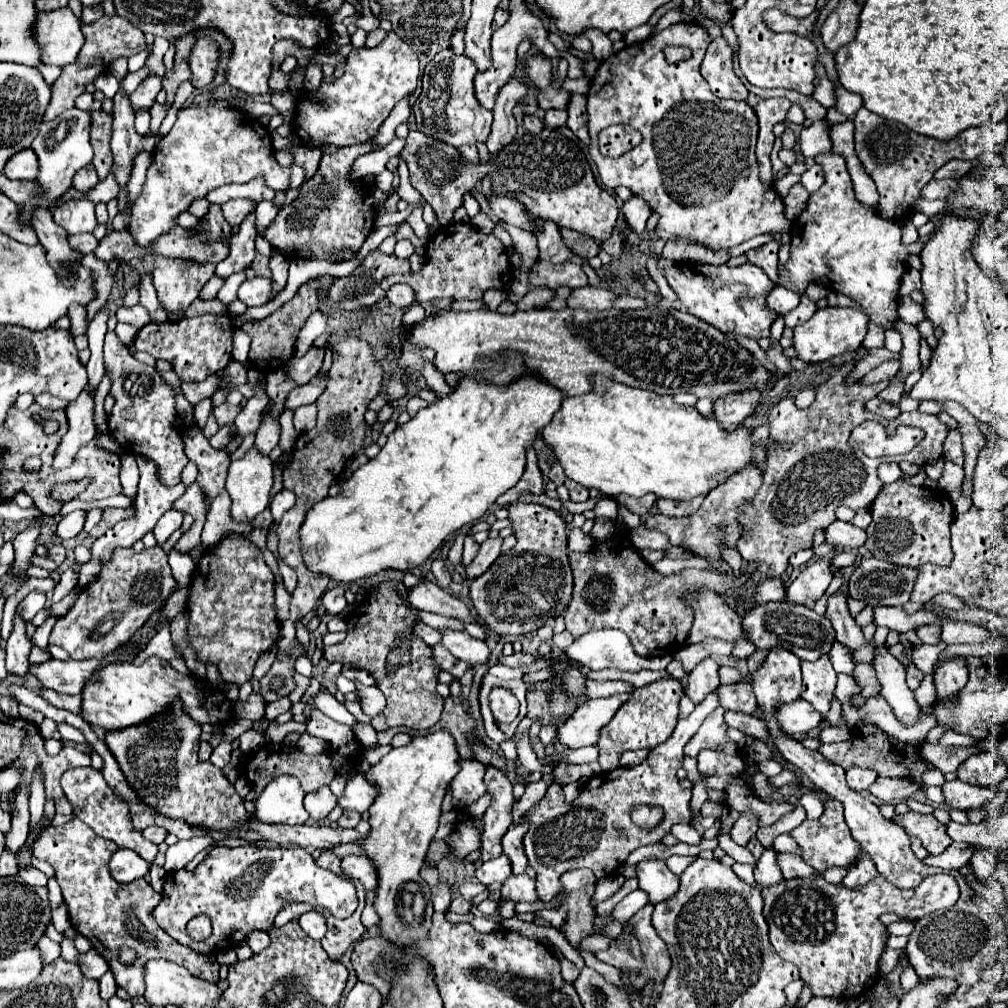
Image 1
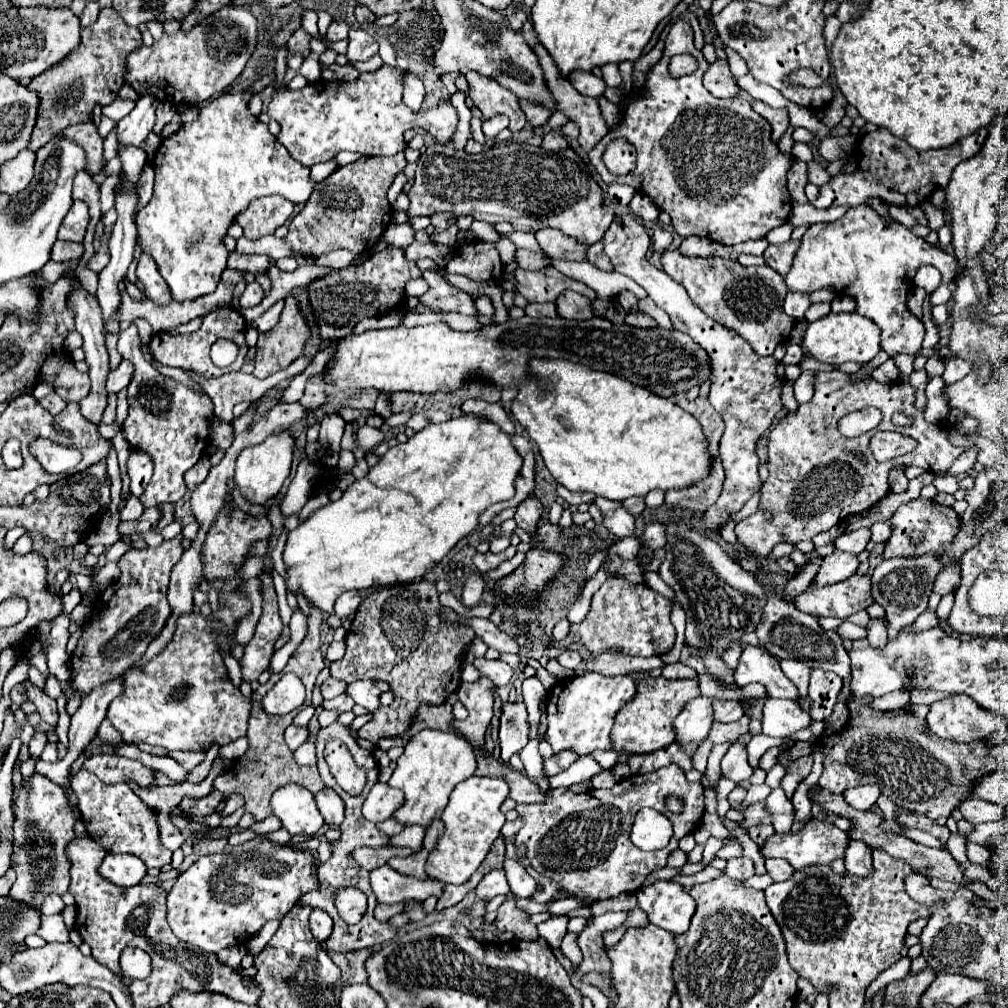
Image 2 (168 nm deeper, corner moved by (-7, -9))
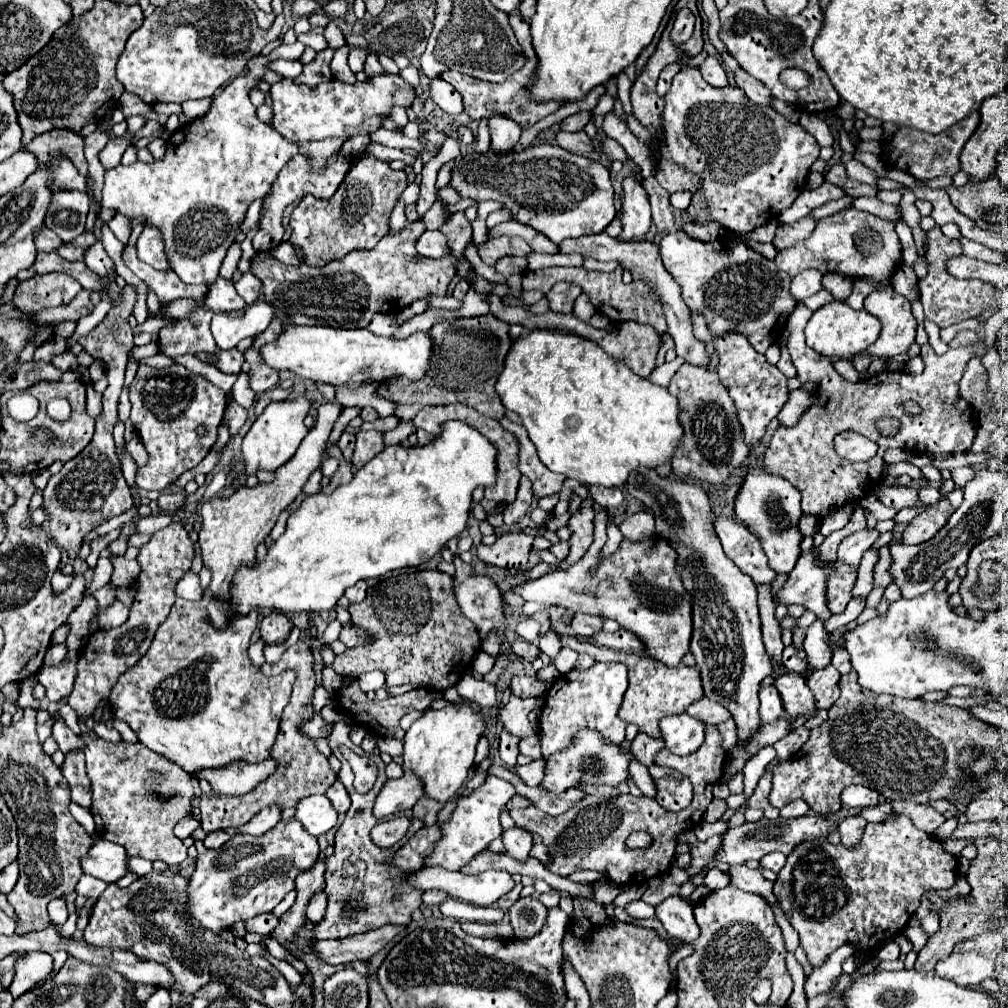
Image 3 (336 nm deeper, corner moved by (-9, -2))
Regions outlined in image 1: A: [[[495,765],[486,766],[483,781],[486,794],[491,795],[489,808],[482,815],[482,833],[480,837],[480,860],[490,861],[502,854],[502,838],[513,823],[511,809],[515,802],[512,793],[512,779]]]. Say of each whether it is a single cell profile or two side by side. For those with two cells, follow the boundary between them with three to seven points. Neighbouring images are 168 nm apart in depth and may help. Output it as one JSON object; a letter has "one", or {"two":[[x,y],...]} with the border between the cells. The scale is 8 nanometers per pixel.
{"A":"one"}

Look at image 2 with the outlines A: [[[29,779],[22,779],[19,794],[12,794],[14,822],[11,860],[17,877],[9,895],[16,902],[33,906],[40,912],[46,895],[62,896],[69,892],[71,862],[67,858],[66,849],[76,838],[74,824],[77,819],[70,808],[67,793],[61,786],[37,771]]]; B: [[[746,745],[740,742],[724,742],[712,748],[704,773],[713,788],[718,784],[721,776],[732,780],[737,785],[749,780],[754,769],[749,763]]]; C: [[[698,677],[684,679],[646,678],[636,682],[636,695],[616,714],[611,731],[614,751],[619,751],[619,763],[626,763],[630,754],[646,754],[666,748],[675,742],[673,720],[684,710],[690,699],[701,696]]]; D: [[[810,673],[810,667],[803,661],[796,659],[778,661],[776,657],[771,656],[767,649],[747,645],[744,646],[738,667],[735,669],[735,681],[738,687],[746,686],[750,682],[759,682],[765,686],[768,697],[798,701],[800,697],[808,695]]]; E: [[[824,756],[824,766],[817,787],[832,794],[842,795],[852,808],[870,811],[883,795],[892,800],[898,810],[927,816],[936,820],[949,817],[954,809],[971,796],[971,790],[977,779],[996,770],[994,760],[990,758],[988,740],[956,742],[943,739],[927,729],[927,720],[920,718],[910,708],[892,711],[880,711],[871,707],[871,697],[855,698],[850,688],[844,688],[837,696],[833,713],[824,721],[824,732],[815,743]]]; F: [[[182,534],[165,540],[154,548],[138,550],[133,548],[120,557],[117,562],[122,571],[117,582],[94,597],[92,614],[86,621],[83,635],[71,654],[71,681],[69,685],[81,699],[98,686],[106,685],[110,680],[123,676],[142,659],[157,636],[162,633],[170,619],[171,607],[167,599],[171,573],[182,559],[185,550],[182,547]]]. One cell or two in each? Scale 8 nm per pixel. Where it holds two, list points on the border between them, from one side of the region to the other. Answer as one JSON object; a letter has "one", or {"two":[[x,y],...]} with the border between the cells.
{"A":"one","B":{"two":[[734,743],[726,750],[720,760],[721,775]]},"C":"one","D":{"two":[[779,661],[778,663],[783,673],[795,685],[799,697]]},"E":{"two":[[842,794],[853,785],[865,783],[874,784],[882,794]]},"F":"one"}

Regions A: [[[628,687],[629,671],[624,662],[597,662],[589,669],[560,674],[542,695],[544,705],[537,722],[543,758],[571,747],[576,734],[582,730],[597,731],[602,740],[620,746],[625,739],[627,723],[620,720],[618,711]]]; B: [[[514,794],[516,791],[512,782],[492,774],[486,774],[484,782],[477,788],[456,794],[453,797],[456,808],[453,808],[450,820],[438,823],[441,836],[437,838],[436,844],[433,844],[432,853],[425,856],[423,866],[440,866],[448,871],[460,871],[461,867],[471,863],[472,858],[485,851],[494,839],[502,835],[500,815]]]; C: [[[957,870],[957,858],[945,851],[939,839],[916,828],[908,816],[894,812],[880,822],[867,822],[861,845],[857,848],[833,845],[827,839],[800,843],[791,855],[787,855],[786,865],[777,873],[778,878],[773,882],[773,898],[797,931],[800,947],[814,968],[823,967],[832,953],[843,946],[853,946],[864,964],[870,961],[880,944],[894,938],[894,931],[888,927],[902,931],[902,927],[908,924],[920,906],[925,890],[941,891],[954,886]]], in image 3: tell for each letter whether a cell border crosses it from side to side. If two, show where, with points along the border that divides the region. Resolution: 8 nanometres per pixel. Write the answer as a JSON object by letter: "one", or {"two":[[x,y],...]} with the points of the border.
{"A":"one","B":"one","C":"one"}

